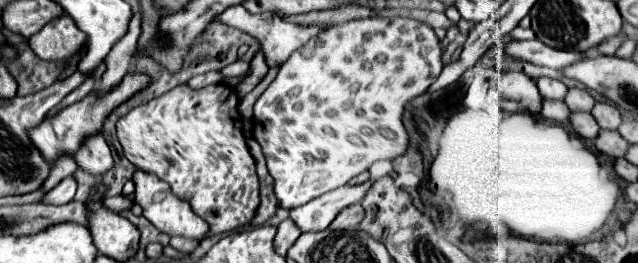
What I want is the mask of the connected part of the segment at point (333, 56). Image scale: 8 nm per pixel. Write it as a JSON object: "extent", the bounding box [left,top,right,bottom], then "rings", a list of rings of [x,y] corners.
{"extent":[253,16,443,208],"rings":[[[381,16],[355,18],[355,20],[349,20],[345,24],[331,26],[327,30],[323,30],[321,36],[315,36],[313,40],[303,44],[297,52],[293,52],[289,56],[289,60],[279,68],[279,74],[275,76],[275,80],[269,84],[269,88],[259,96],[259,100],[253,106],[253,120],[255,120],[253,136],[263,148],[269,174],[275,180],[275,196],[279,198],[281,208],[301,206],[301,204],[305,204],[305,202],[309,202],[309,200],[313,200],[313,198],[337,188],[337,186],[347,184],[353,176],[369,170],[373,162],[377,162],[377,160],[393,160],[393,158],[405,154],[405,150],[409,146],[409,134],[407,134],[407,130],[403,126],[405,106],[407,106],[409,100],[425,94],[429,90],[429,86],[437,80],[441,70],[443,70],[443,46],[441,46],[441,40],[437,38],[435,30],[425,22],[419,22],[415,18],[401,18],[401,16],[395,16],[395,18],[381,18]]]}

